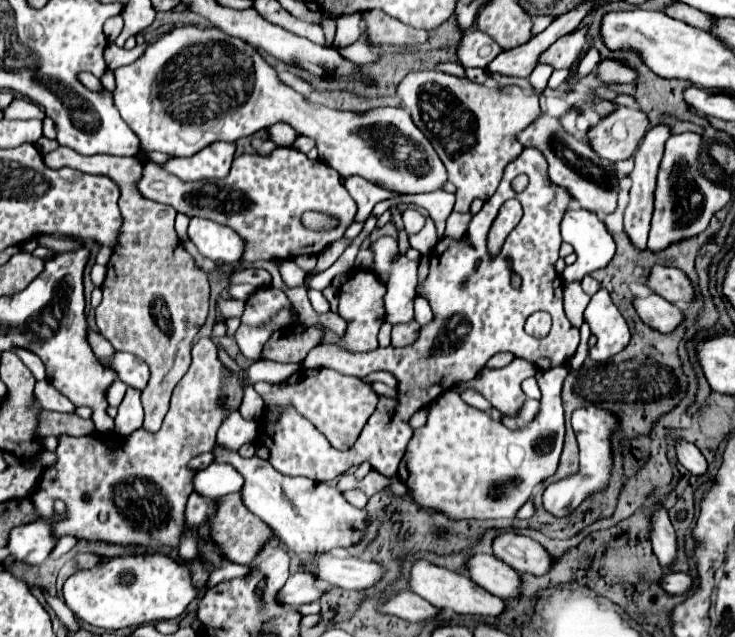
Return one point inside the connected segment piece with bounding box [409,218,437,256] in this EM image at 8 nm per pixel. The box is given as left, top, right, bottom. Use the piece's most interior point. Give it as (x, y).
(423, 241)

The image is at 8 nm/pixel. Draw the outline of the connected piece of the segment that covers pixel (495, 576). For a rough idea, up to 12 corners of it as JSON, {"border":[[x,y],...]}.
{"border":[[491,554],[465,562],[469,578],[503,600],[519,596],[519,574]]}

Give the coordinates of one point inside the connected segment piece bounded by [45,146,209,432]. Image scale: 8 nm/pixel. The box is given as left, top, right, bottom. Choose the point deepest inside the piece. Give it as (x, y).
(155, 298)

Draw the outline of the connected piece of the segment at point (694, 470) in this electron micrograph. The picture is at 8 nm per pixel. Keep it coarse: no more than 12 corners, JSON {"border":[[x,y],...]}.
{"border":[[675,440],[677,460],[691,474],[707,472],[707,462],[695,444]]}

